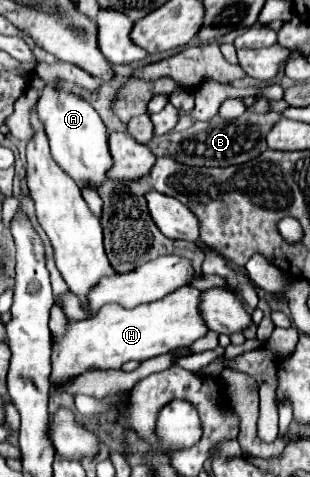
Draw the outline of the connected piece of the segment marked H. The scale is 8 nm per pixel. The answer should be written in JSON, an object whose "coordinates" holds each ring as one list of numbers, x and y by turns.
{"coordinates":[[180,288,164,300,140,304,134,308,122,308,116,304,104,304,102,310,88,320,70,322,62,338,54,338,52,348,52,384,60,386,72,376,86,372,90,366,98,370,120,368,128,360,144,362,148,358,172,352,176,348,190,346,194,340,208,332,206,322,200,316,200,294,198,288]]}

